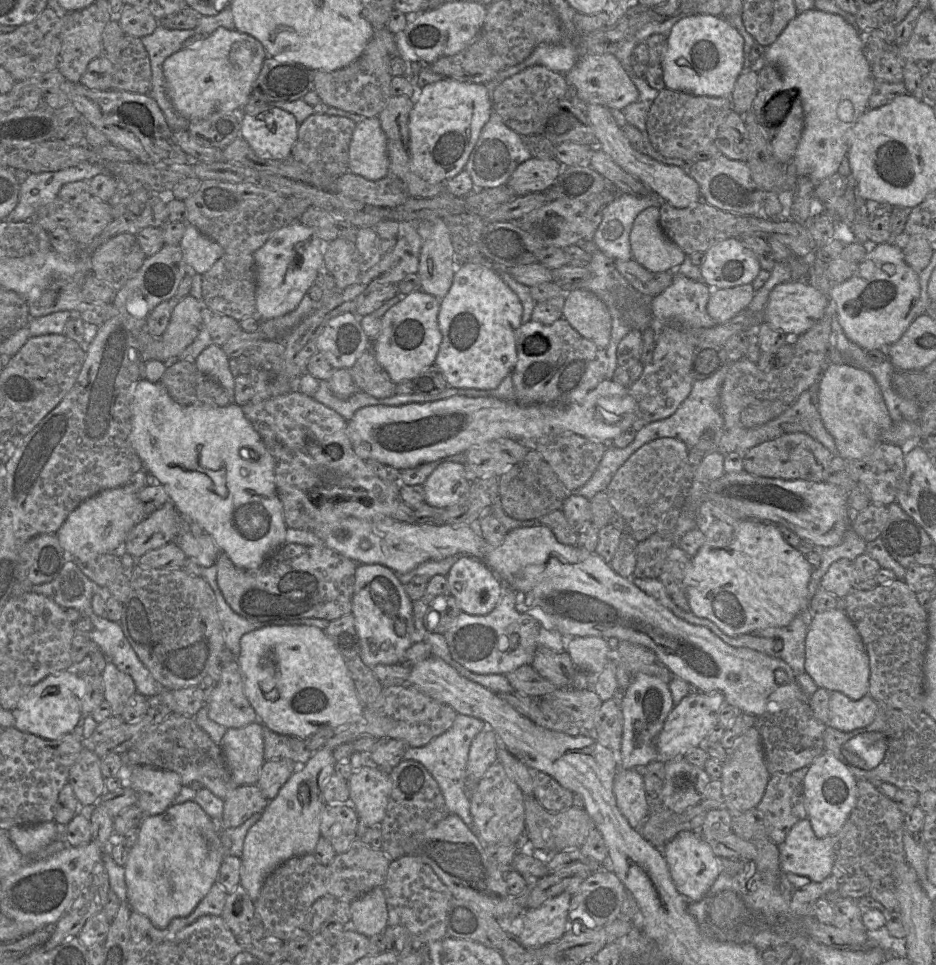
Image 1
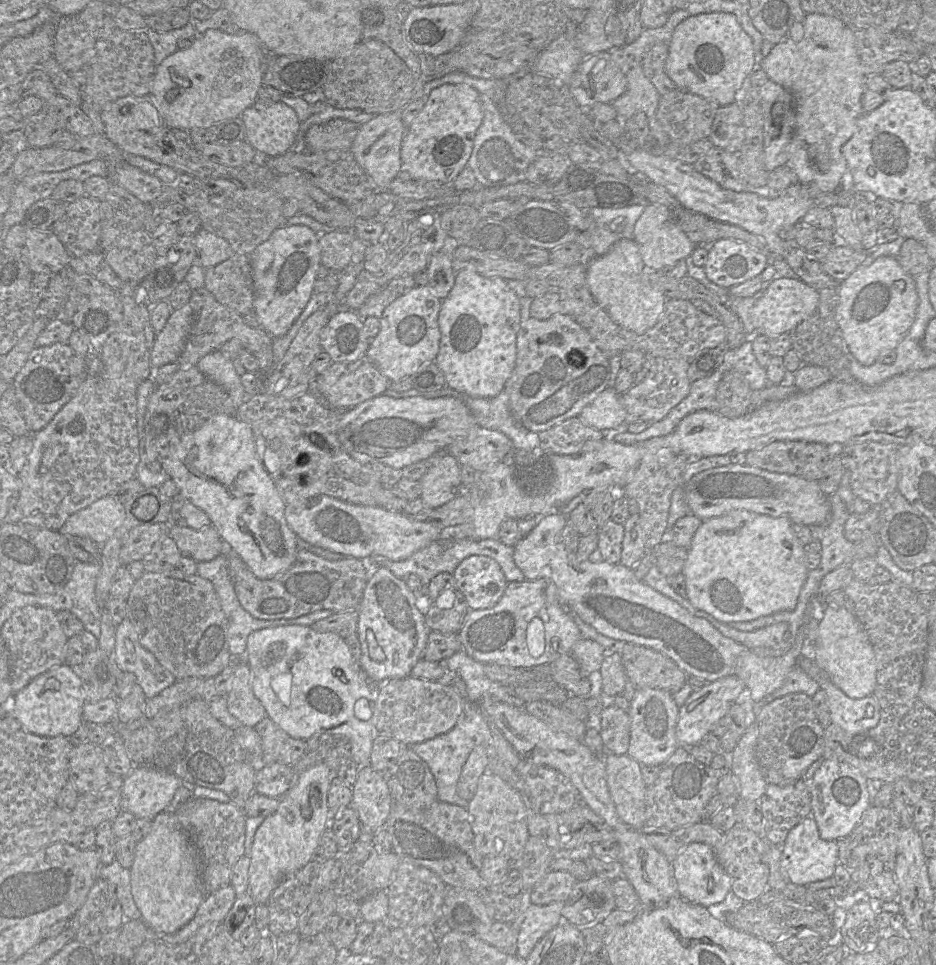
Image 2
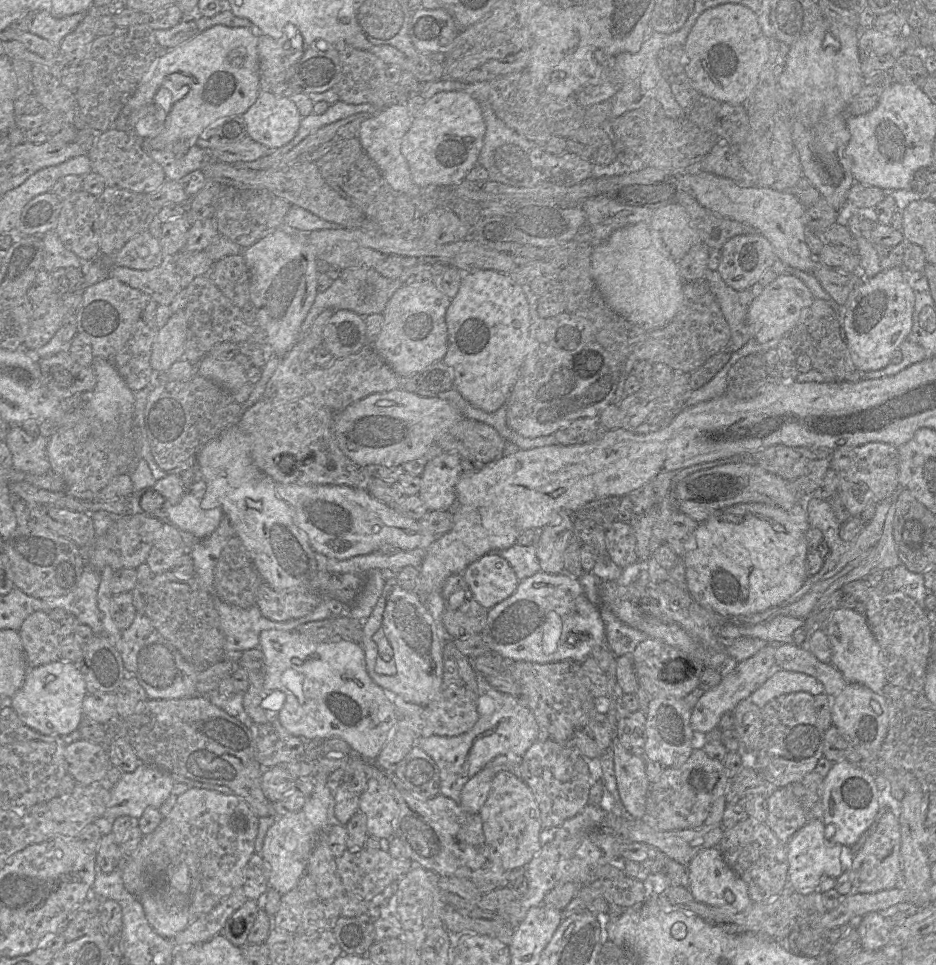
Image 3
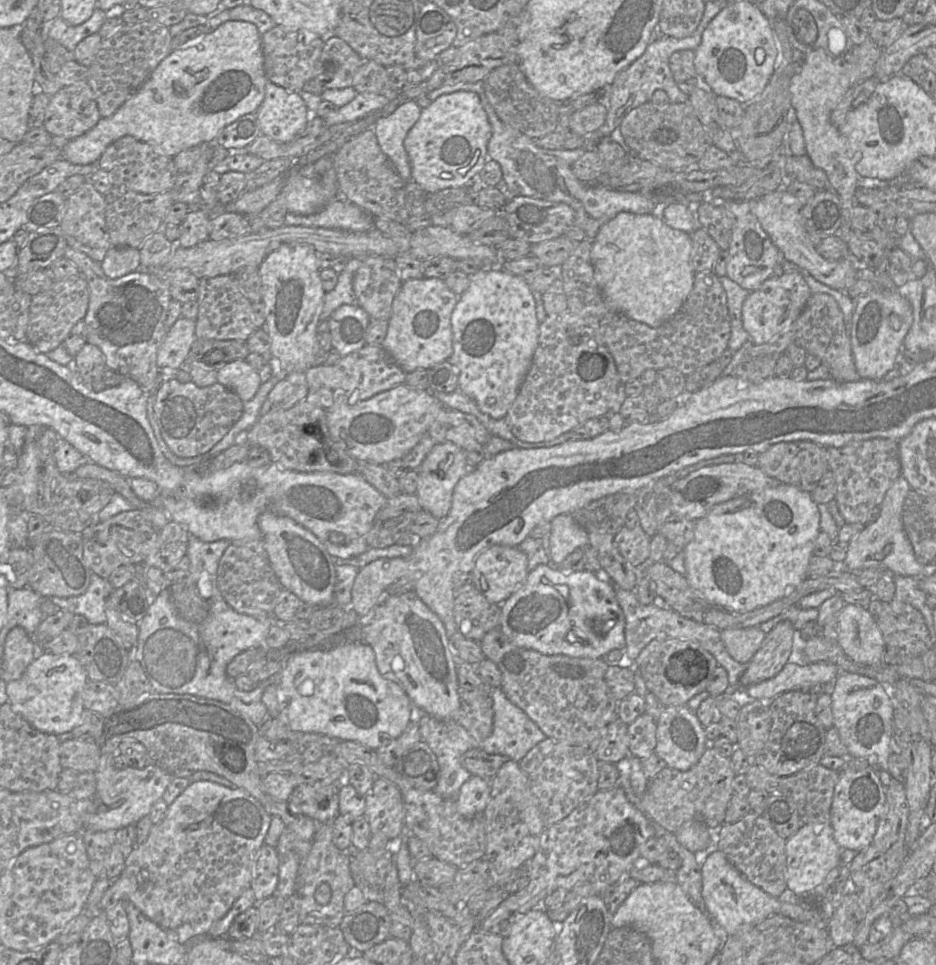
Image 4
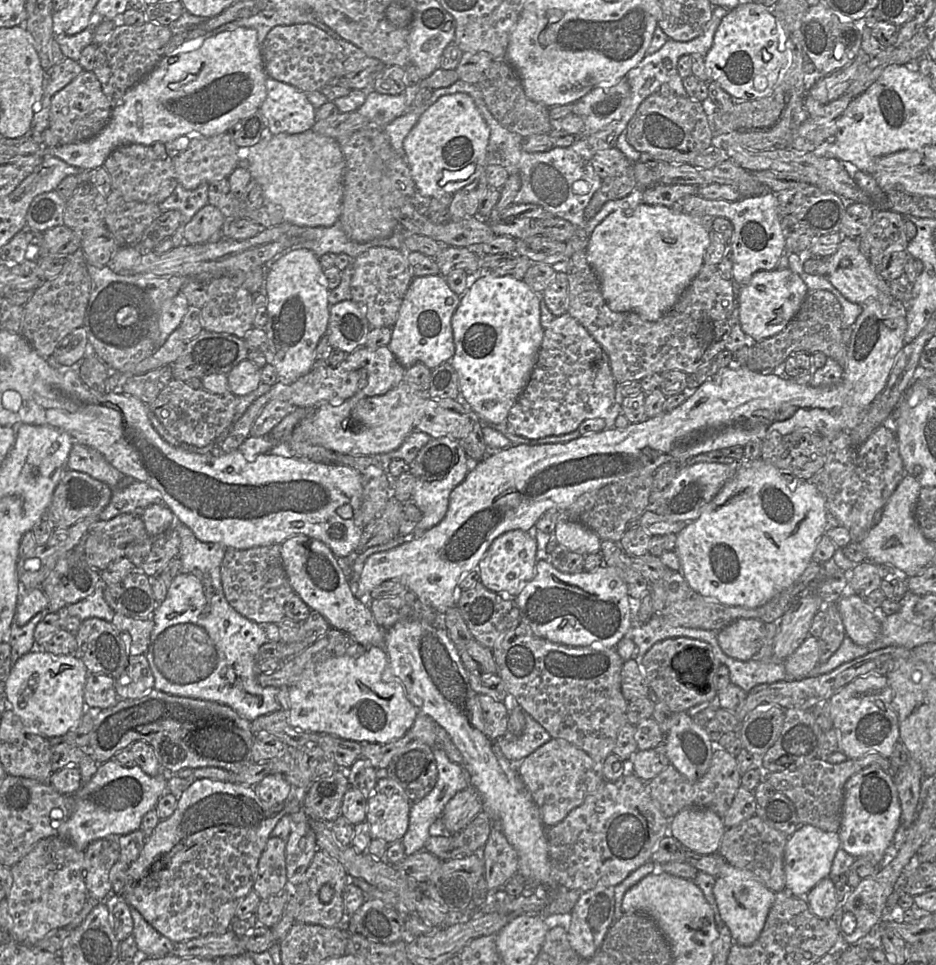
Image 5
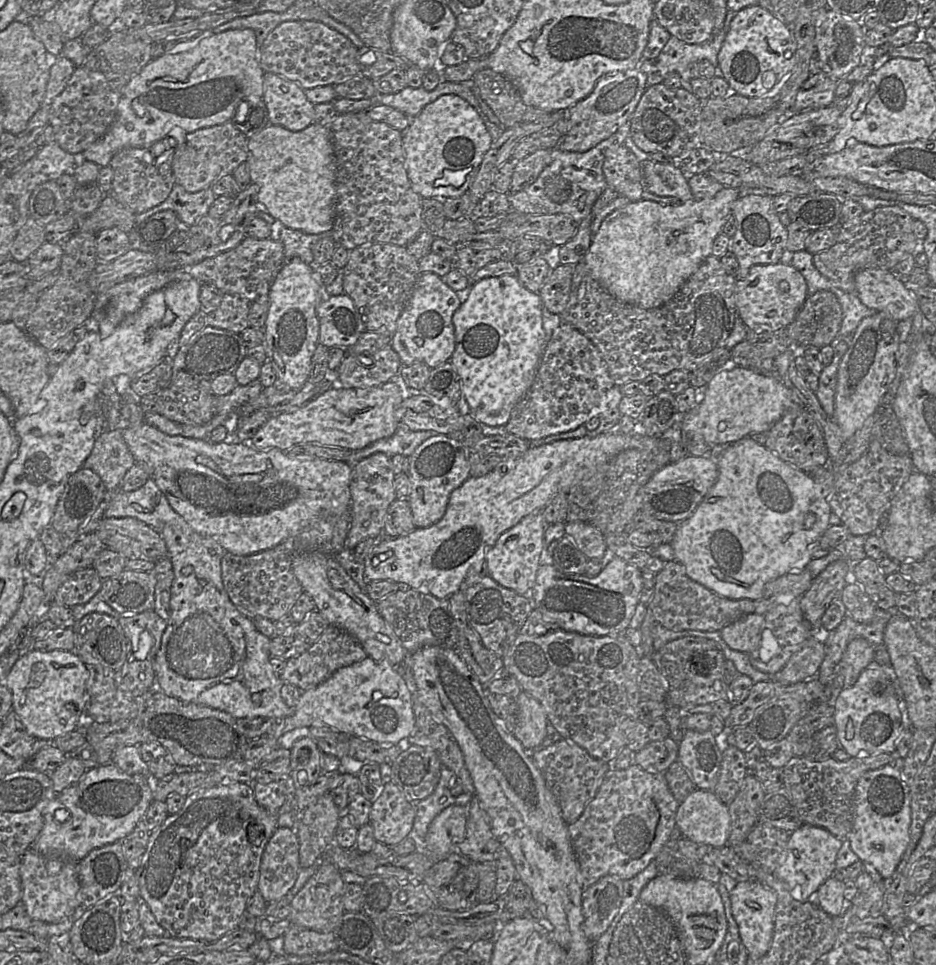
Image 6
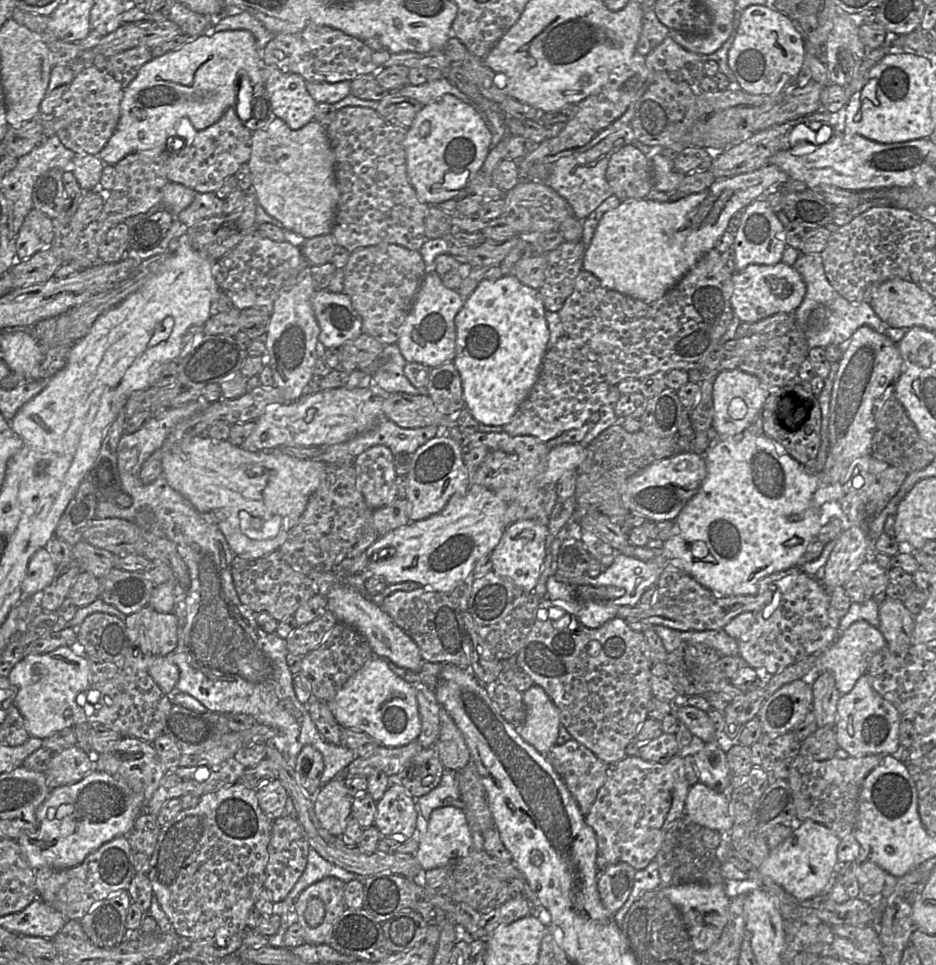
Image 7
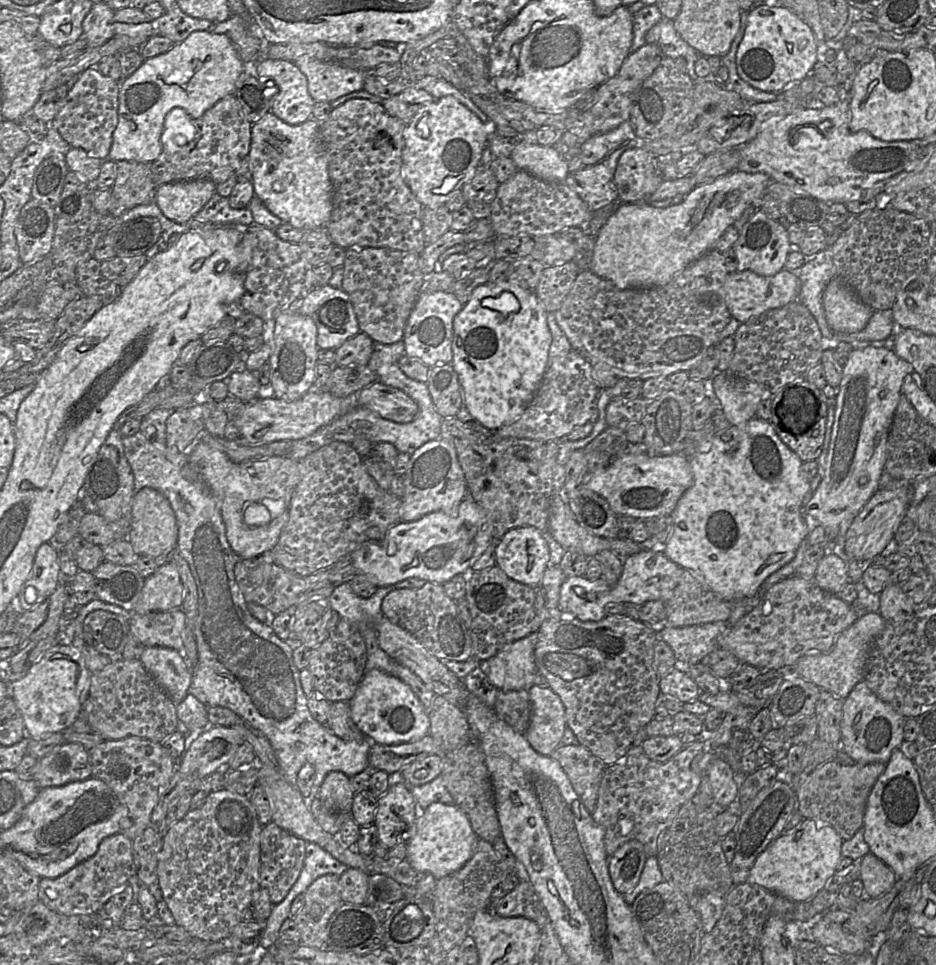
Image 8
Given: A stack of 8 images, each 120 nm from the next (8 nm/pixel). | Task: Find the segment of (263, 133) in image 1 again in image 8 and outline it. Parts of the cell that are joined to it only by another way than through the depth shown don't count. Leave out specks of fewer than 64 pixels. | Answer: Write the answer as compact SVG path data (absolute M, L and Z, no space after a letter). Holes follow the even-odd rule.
M262 58L255 72L259 78L268 78L277 87L277 93L271 97L270 112L290 125L302 124L312 118L315 101L308 92L306 76L296 64Z

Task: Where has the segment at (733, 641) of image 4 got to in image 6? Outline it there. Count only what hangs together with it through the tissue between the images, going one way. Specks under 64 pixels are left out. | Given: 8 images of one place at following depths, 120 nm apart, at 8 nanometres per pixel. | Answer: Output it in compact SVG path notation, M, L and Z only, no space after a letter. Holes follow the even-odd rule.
M743 615L723 627L720 635L731 649L749 654L756 647L756 638L763 623L763 615Z

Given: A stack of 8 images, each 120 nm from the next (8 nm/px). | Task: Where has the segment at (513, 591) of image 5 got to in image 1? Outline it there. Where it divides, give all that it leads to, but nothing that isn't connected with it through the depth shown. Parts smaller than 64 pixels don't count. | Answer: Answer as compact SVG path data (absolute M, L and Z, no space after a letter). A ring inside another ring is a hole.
M460 556L446 576L449 595L451 595L462 613L473 616L489 614L496 606L502 593L502 581L482 561L470 556Z

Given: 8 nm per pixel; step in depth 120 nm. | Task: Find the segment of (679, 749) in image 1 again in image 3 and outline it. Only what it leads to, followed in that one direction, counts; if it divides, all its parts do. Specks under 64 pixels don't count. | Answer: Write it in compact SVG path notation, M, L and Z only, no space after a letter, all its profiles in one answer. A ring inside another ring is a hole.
M767 644L754 654L754 656L738 662L727 675L722 677L722 680L717 686L703 693L690 713L690 727L694 733L706 734L708 731L717 727L721 716L725 712L733 711L740 701L747 699L778 670L775 662L777 645L780 644Z

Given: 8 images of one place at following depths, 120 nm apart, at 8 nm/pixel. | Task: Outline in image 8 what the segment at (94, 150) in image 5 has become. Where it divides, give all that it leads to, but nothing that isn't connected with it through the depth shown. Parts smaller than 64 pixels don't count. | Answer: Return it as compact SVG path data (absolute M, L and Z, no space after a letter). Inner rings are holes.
M194 31L167 52L144 60L133 74L119 83L118 124L108 159L152 163L162 153L161 134L167 114L174 108L182 108L193 120L200 118L219 100L234 93L239 73L243 72L244 64L231 40L210 31Z

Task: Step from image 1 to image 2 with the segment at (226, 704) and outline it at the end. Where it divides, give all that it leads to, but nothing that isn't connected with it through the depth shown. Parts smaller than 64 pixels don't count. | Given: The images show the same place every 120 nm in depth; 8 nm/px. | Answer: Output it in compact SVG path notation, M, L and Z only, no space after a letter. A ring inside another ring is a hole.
M240 665L234 669L232 686L226 700L229 713L242 725L254 727L266 717L265 708L253 693L248 665Z

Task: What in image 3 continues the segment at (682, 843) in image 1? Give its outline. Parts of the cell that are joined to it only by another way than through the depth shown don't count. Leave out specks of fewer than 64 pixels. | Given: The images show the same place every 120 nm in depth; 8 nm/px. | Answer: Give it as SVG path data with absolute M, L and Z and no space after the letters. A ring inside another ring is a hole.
M717 847L701 850L686 867L687 888L696 901L726 909L728 914L743 912L752 904L747 884L727 865Z

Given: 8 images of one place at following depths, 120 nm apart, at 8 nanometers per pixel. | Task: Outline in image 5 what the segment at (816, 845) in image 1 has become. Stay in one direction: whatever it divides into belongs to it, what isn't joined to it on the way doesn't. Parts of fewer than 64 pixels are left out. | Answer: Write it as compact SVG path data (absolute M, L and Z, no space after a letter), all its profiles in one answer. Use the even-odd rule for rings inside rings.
M802 824L788 837L784 849L785 888L798 898L807 893L830 874L836 852L841 847L838 832L826 832L813 825Z

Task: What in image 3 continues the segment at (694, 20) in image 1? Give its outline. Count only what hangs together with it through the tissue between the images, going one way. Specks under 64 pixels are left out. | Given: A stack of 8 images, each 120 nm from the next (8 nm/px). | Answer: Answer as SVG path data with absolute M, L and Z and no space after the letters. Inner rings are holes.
M722 4L705 10L695 21L685 43L685 74L703 96L721 103L743 105L758 84L760 73L769 57L769 40L762 32L757 15L741 4Z

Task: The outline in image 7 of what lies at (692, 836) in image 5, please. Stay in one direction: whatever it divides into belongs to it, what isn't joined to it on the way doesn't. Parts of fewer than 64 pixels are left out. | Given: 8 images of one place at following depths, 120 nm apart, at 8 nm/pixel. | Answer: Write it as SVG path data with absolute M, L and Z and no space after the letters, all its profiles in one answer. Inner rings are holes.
M697 781L689 789L684 815L692 822L727 835L732 829L728 793L718 793Z

